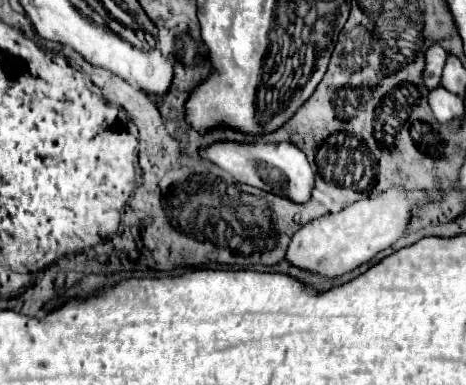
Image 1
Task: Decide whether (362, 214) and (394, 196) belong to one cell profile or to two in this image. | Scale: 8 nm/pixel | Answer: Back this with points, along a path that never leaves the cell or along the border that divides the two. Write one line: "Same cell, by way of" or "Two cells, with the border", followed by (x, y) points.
Same cell, by way of (378, 205)

